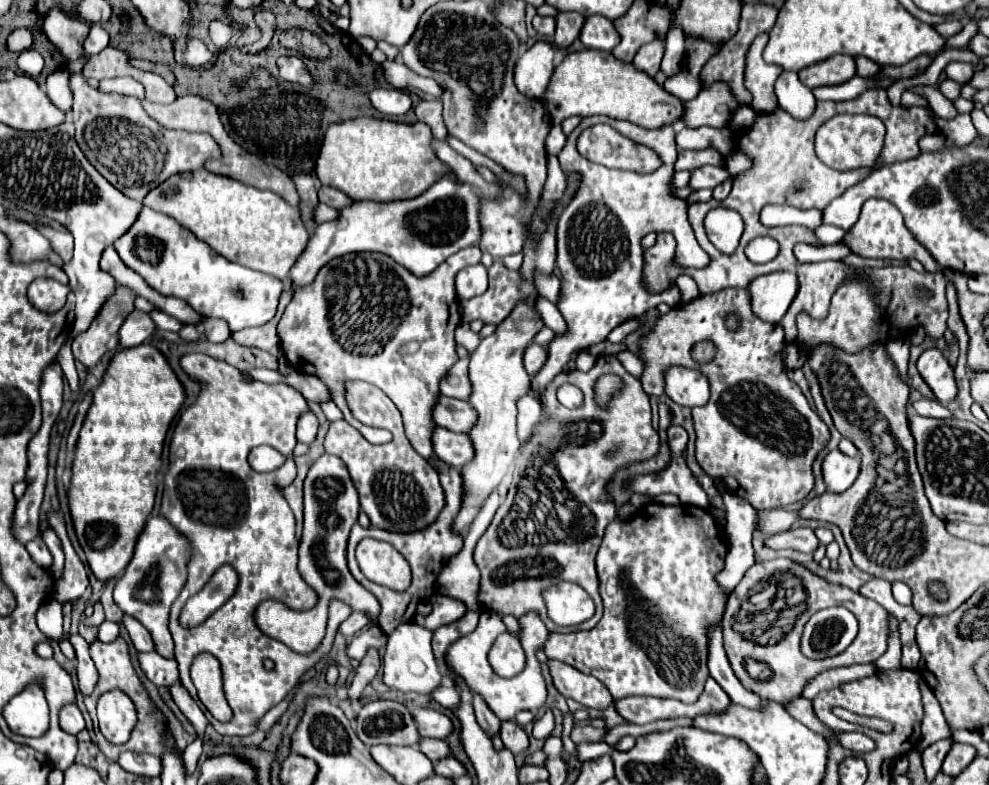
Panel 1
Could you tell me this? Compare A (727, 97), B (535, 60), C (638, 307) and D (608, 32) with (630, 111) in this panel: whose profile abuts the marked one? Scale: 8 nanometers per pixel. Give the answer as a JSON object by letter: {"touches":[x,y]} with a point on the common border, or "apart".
{"A":{"touches":[683,112]},"B":{"touches":[548,83]},"C":{"touches":[628,120]},"D":{"touches":[599,50]}}

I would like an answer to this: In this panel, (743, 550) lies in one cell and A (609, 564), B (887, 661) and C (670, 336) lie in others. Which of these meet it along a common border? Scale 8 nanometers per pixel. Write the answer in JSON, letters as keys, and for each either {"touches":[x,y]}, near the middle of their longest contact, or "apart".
{"A":{"touches":[724,562]},"B":"apart","C":{"touches":[746,500]}}

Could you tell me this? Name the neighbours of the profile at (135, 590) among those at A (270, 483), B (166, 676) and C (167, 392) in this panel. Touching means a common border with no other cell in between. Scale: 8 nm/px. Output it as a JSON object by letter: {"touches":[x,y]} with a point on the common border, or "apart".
{"A":{"touches":[186,581]},"B":{"touches":[163,656]},"C":{"touches":[135,547]}}

